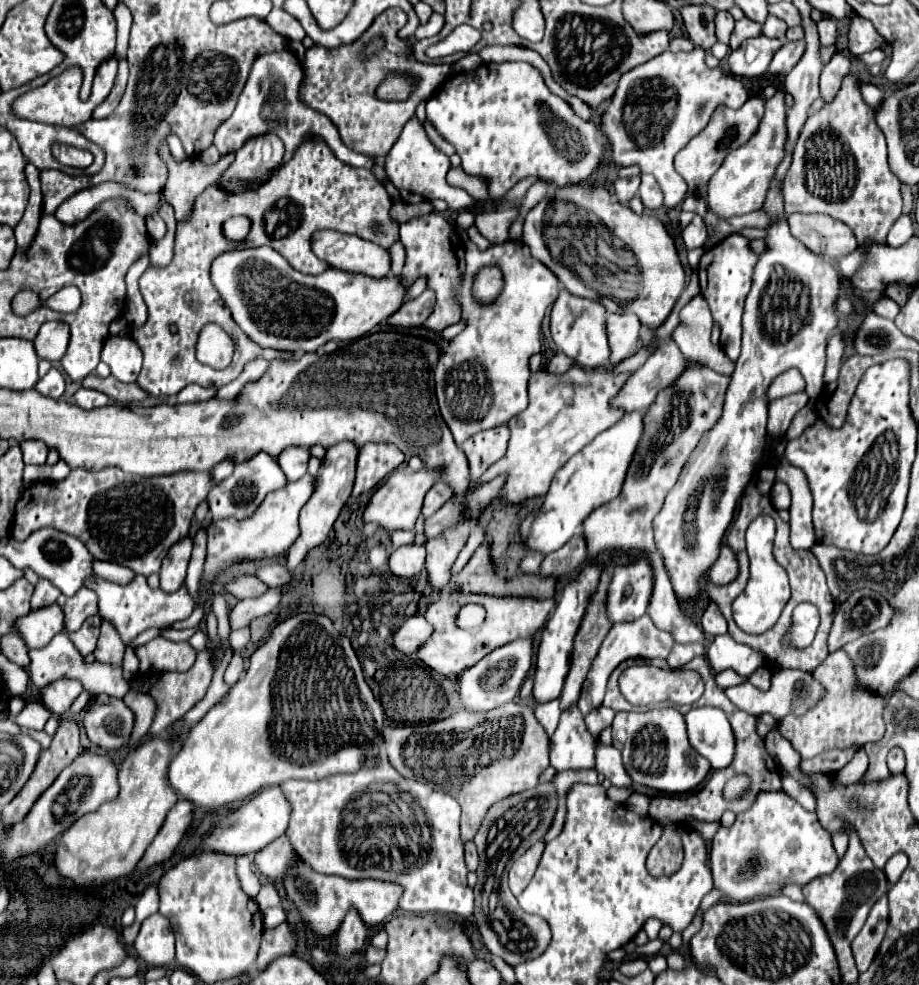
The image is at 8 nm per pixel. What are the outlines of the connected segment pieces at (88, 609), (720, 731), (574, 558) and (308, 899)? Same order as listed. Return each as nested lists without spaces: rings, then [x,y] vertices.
[[[83,587],[73,597],[61,595],[57,599],[57,605],[63,609],[63,615],[65,615],[65,631],[73,633],[81,627],[81,623],[87,617],[97,613],[97,595],[95,595],[95,591]]]
[[[691,709],[685,715],[685,723],[693,749],[703,755],[711,767],[721,769],[731,763],[735,739],[731,725],[721,709]]]
[[[583,535],[573,537],[565,547],[549,553],[539,569],[541,575],[557,575],[559,579],[569,577],[575,573],[587,559],[587,543]]]
[[[299,861],[287,875],[281,877],[283,887],[287,891],[289,901],[299,909],[303,921],[317,933],[317,935],[331,935],[339,929],[343,917],[351,907],[357,907],[361,919],[367,927],[381,925],[387,921],[393,911],[397,911],[397,903],[401,899],[401,885],[385,883],[377,879],[363,879],[363,881],[349,881],[337,875],[321,875],[315,873],[305,861]]]

